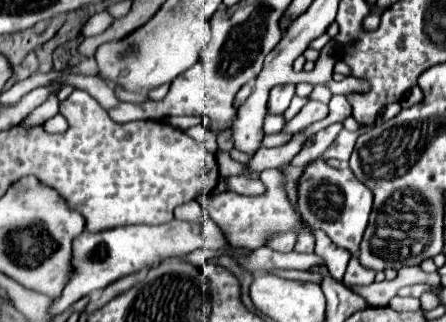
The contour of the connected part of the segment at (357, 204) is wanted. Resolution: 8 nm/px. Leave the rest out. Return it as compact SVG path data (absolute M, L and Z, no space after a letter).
M314 160L300 178L298 210L314 230L324 230L336 246L356 254L372 212L372 192L362 182L358 182L348 168L336 170L322 160Z

